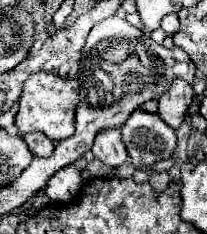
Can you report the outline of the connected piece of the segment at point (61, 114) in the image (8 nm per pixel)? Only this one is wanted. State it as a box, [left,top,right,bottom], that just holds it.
[16,72,78,142]

